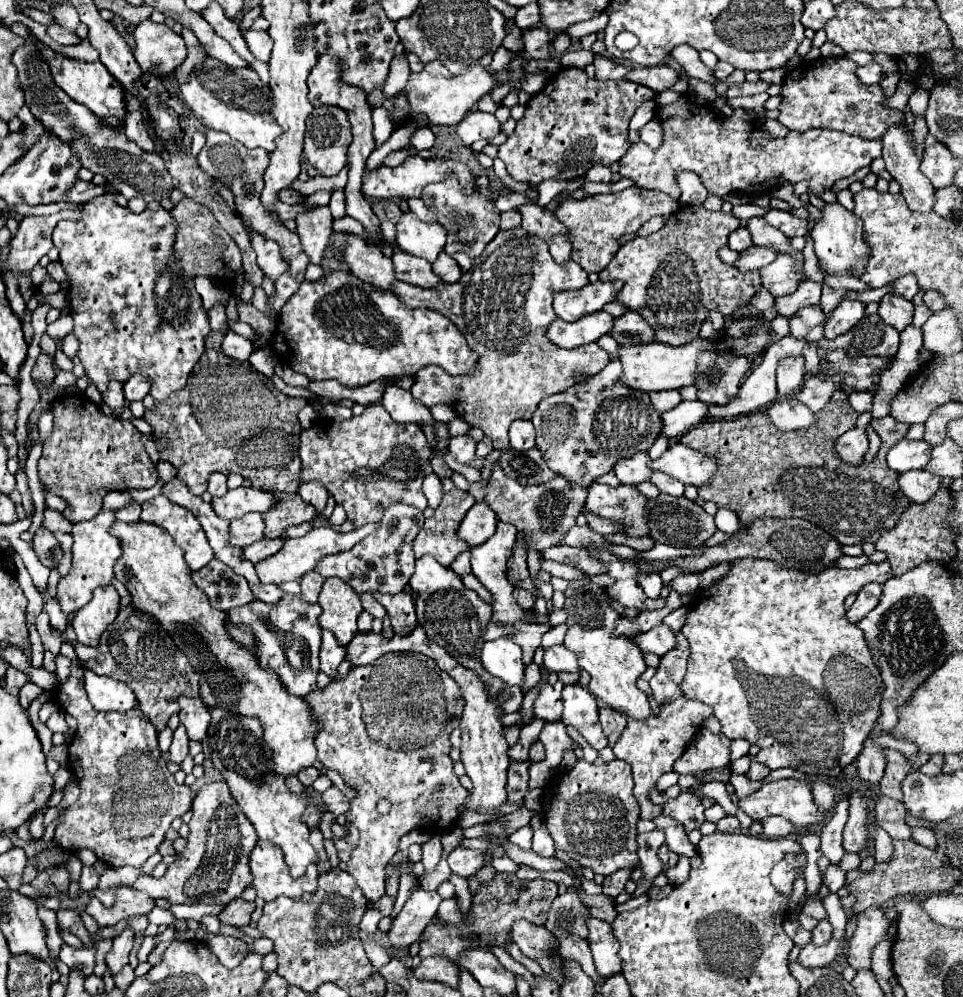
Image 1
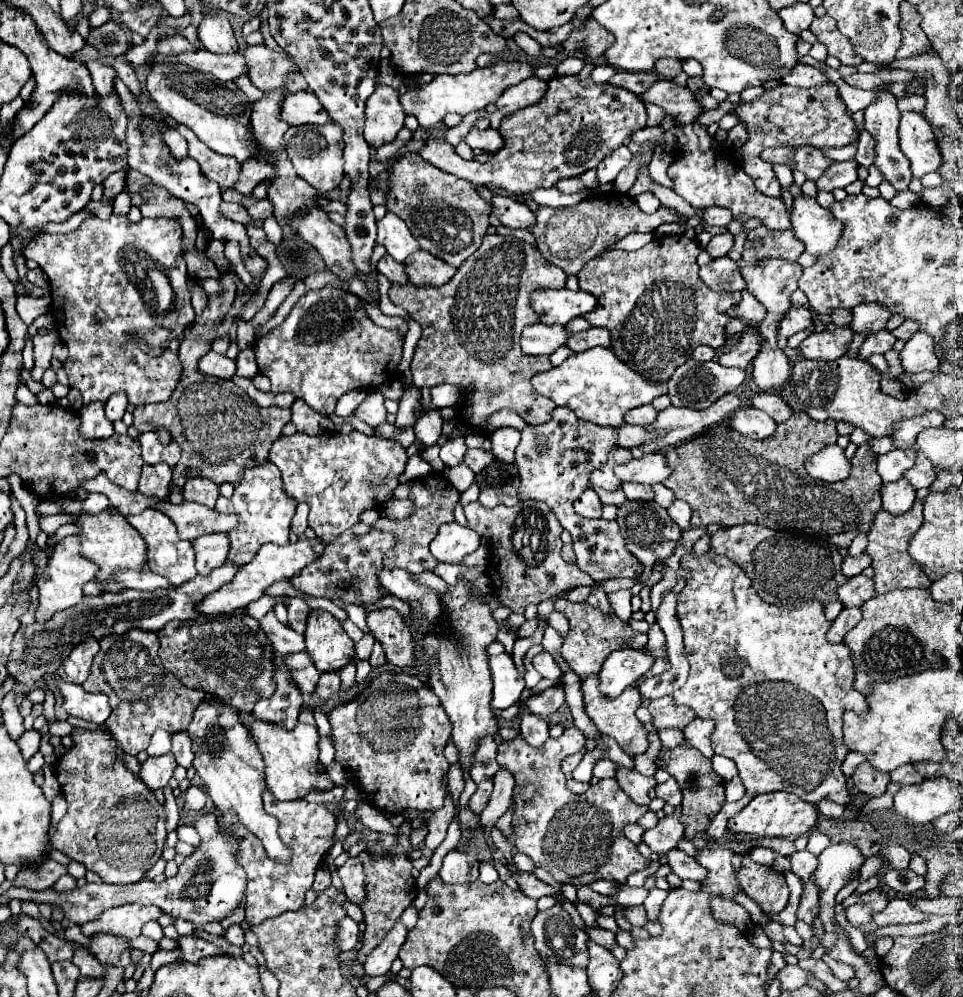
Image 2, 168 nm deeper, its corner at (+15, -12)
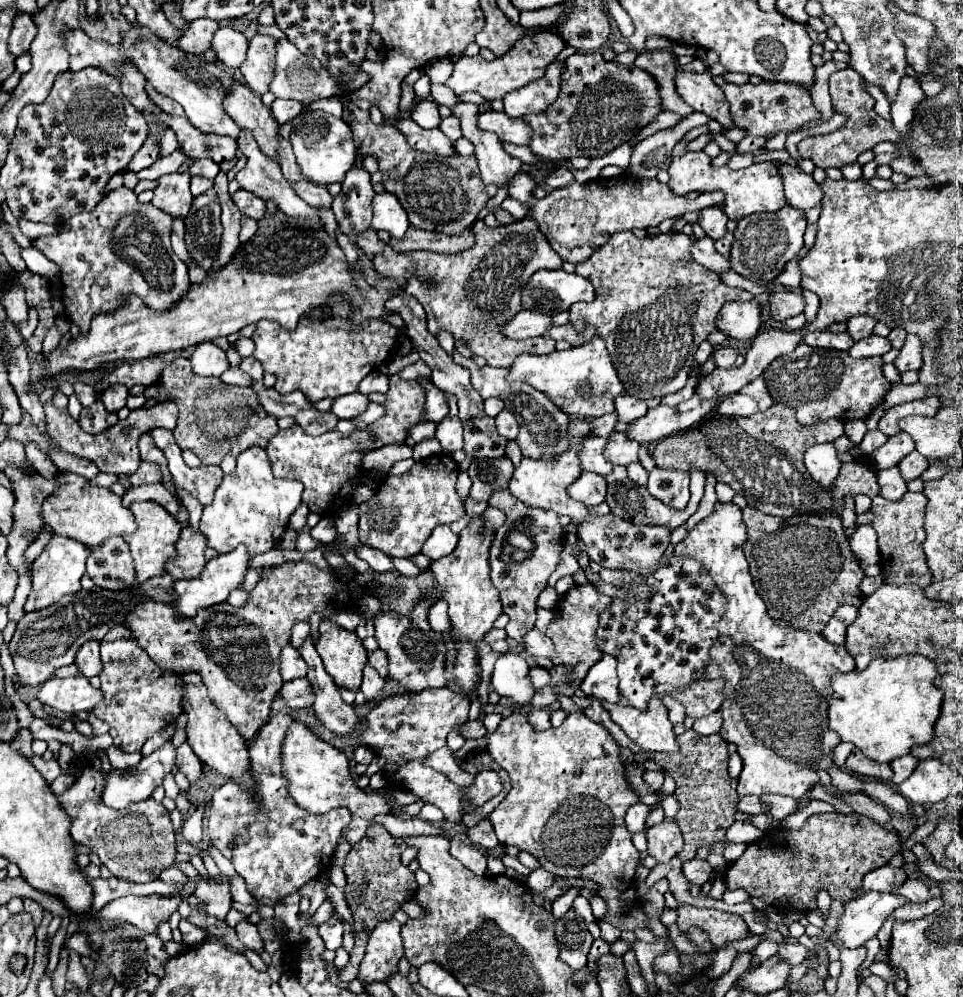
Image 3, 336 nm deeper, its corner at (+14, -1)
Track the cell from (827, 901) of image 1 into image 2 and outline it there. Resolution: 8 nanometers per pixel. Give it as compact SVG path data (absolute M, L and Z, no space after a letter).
M824 954L822 960L834 970L834 974L838 976L838 978L844 978L844 980L850 980L852 976L854 976L854 970L848 966L848 964L842 964L842 962L838 962L828 956L828 954Z

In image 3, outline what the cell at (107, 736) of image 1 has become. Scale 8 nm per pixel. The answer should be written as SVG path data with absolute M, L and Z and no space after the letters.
M89 767L63 795L59 795L63 809L71 817L73 841L87 845L93 853L97 853L101 863L119 879L133 883L147 883L159 879L163 869L175 865L177 855L177 839L169 819L169 811L153 799L135 803L133 813L109 809L99 799L103 785L105 775Z

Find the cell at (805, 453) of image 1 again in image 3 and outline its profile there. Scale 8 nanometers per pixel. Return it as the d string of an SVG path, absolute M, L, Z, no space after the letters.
M775 403L767 411L757 411L751 417L723 417L723 415L711 415L709 419L701 421L699 425L691 427L685 433L665 437L651 449L651 459L655 461L657 467L667 467L667 469L683 469L689 471L691 467L697 469L709 469L717 475L717 481L727 483L735 489L735 493L741 493L747 503L767 515L779 515L779 517L791 517L791 515L807 515L807 513L823 513L823 511L843 511L843 497L847 493L851 495L869 495L875 497L879 493L879 485L875 479L875 469L871 461L865 459L855 459L851 463L845 463L841 467L841 473L837 477L835 493L825 493L819 485L813 483L809 477L805 465L803 465L803 453L815 445L815 443L831 443L835 441L843 431L843 421L829 419L829 421L819 421L811 427L801 427L795 419L793 407L787 407L783 403Z

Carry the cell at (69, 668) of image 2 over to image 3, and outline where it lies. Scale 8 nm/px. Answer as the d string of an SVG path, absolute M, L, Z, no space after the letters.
M97 641L85 643L85 645L79 649L79 653L77 653L75 665L77 665L77 669L79 669L87 679L99 675L99 673L101 673L101 667L103 667L101 657L99 657L99 643L97 643Z

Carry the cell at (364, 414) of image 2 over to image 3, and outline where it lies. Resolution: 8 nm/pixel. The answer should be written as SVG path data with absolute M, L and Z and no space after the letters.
M355 391L349 395L341 395L341 399L335 399L331 413L337 415L339 419L353 419L353 417L361 415L367 409L367 405L369 405L367 395Z

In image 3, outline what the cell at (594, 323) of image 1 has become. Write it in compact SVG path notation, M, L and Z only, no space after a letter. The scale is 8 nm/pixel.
M519 311L509 323L503 325L503 335L509 339L529 339L545 335L551 327L551 317L537 311Z

